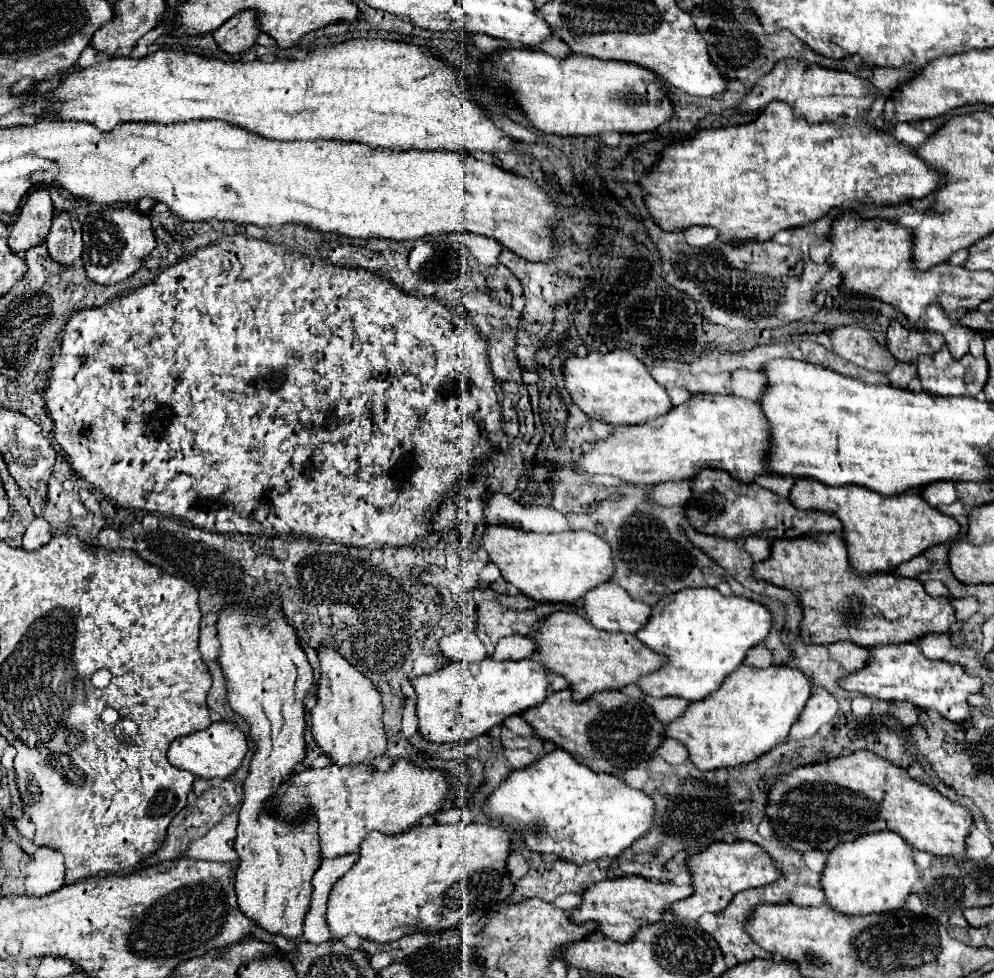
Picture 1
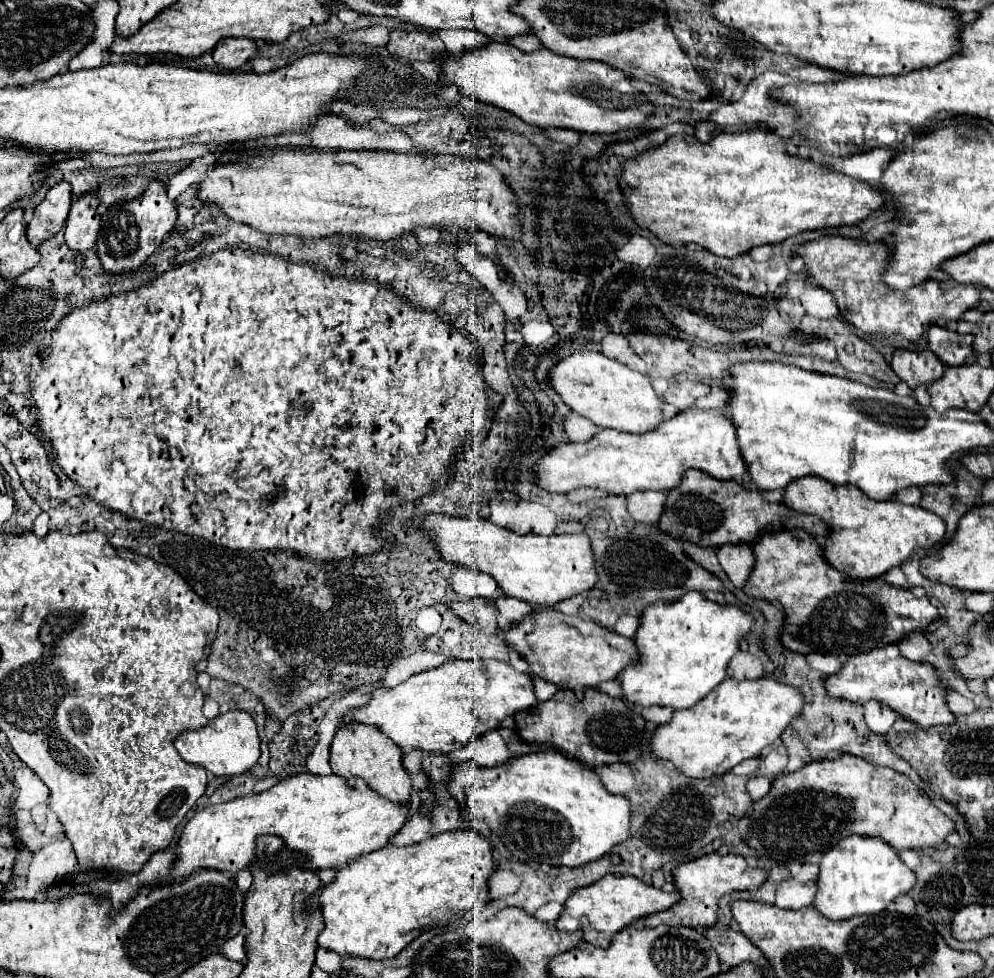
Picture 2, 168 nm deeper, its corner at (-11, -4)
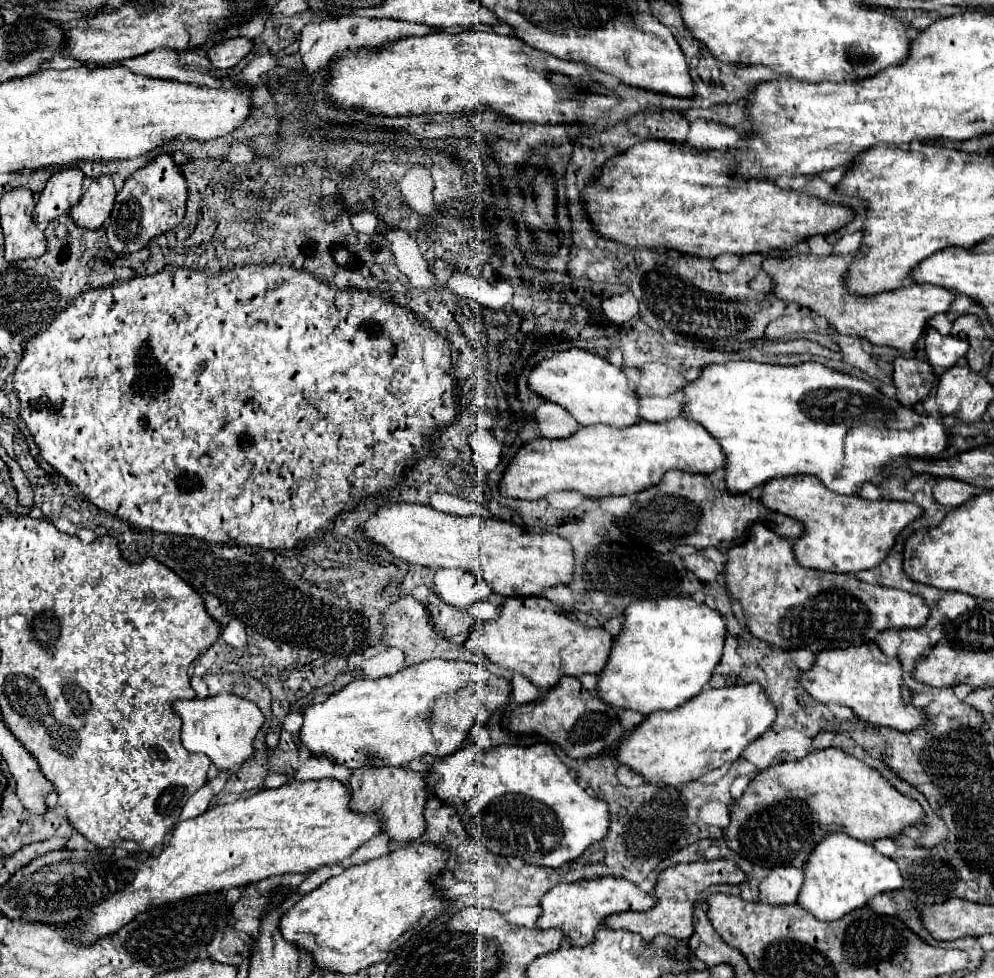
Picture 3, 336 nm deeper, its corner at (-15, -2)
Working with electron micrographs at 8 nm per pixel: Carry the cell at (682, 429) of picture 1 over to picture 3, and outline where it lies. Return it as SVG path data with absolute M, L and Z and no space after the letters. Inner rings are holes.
M678 416L658 424L638 422L628 428L596 424L582 426L562 440L536 438L524 444L508 462L498 492L504 498L518 500L540 500L558 490L576 490L586 498L604 498L646 490L660 482L664 472L672 468L692 474L710 474L722 466L724 456L720 444L688 418Z

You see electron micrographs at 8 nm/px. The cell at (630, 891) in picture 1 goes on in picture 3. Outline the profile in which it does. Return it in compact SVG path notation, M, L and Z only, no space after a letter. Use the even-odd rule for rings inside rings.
M598 878L598 880L580 880L572 884L558 884L550 892L546 892L540 900L542 914L536 920L538 930L556 928L562 930L564 938L570 946L586 946L594 932L602 926L604 918L612 912L624 912L624 910L650 910L654 906L652 894L646 894L638 890L636 884L624 880L624 878Z

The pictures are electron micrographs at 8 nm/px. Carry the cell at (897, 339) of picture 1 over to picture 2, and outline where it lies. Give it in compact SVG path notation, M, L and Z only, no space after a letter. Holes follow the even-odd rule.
M898 348L892 356L892 368L910 386L910 390L916 386L928 386L944 372L942 360L932 350L912 352Z

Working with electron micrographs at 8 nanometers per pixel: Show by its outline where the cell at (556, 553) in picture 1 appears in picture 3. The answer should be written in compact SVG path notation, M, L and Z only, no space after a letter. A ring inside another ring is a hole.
M384 500L384 504L362 524L362 532L368 540L388 550L392 556L410 562L420 564L426 568L462 568L470 570L474 576L478 576L482 582L486 582L492 592L502 594L506 598L512 596L540 596L542 588L556 586L556 584L568 584L572 580L572 566L574 566L574 554L572 546L560 538L558 534L532 534L528 530L522 530L518 524L504 522L504 520L486 520L482 516L452 516L438 512L430 506L422 504L408 504L408 502L394 502Z

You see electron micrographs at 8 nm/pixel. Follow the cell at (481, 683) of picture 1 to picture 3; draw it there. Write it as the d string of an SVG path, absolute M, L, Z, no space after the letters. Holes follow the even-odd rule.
M426 660L406 666L404 670L376 678L376 680L352 680L346 688L334 692L326 702L308 706L302 716L304 724L298 732L300 744L314 756L330 758L344 768L382 768L382 766L408 766L412 760L426 754L448 756L462 748L470 728L476 720L490 718L490 714L504 706L510 694L510 684L504 678L490 674L488 670L460 660Z

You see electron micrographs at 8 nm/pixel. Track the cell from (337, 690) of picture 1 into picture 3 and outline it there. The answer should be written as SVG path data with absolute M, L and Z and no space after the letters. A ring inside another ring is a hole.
M404 768L384 770L352 770L350 778L350 810L358 814L376 814L382 822L382 832L396 842L418 840L426 830L424 804L428 800L426 782L420 772Z

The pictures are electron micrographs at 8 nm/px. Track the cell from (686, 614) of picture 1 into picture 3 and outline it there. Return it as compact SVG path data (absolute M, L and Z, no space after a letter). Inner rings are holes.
M690 596L634 600L624 610L622 630L618 636L614 636L610 658L604 670L598 674L598 698L606 704L636 710L644 716L656 710L672 710L694 698L710 682L712 670L722 656L724 638L726 624L722 616L704 602L694 602Z

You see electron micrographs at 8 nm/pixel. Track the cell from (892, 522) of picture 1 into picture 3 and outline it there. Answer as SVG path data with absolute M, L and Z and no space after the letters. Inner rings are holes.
M772 478L762 486L760 502L784 516L804 524L804 534L792 542L796 562L804 568L856 574L860 570L876 568L892 548L898 532L912 520L920 518L920 506L898 500L862 500L858 496L842 496L824 490L816 478Z

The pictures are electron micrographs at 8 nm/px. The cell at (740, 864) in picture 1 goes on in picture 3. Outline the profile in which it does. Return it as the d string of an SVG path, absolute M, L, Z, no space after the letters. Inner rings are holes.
M714 860L714 862L690 862L690 864L676 864L666 868L656 882L654 896L656 904L648 912L620 912L620 914L610 914L604 920L604 926L616 930L632 930L638 932L646 944L650 944L658 934L672 936L676 940L688 940L694 930L692 930L692 902L696 900L696 894L700 894L704 888L712 884L740 884L744 880L744 872L732 862L732 860Z

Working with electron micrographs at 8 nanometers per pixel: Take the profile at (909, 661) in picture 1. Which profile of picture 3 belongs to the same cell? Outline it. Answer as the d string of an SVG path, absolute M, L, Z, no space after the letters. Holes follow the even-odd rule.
M874 642L818 652L812 668L802 672L798 682L816 702L848 706L858 720L874 726L890 726L900 732L910 732L924 724L922 710L910 702L912 692L904 686L900 662L884 656Z

